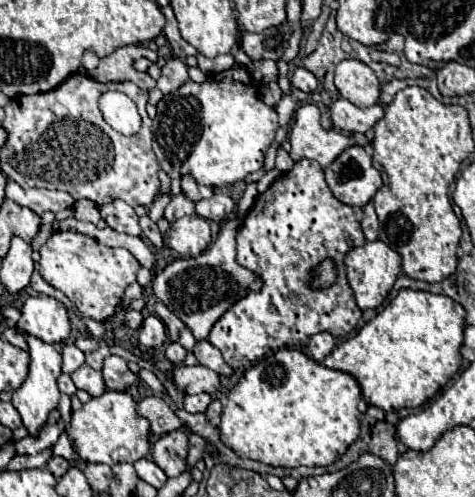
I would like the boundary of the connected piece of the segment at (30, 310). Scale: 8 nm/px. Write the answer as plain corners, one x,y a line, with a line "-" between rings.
30,296
22,304
18,328
48,344
60,344
72,334
66,306
50,296

